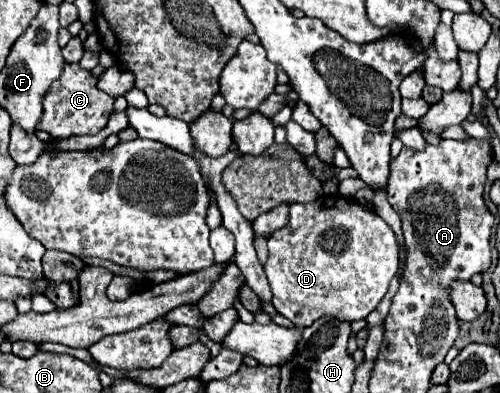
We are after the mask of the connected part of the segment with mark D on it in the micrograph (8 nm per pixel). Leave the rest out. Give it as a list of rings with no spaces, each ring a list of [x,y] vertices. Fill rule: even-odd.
[[[324,195],[312,203],[292,205],[288,223],[268,237],[268,259],[264,263],[272,291],[272,305],[296,327],[310,327],[324,315],[332,315],[344,321],[358,321],[368,317],[386,295],[396,269],[398,243],[392,229],[376,213],[342,195]]]

